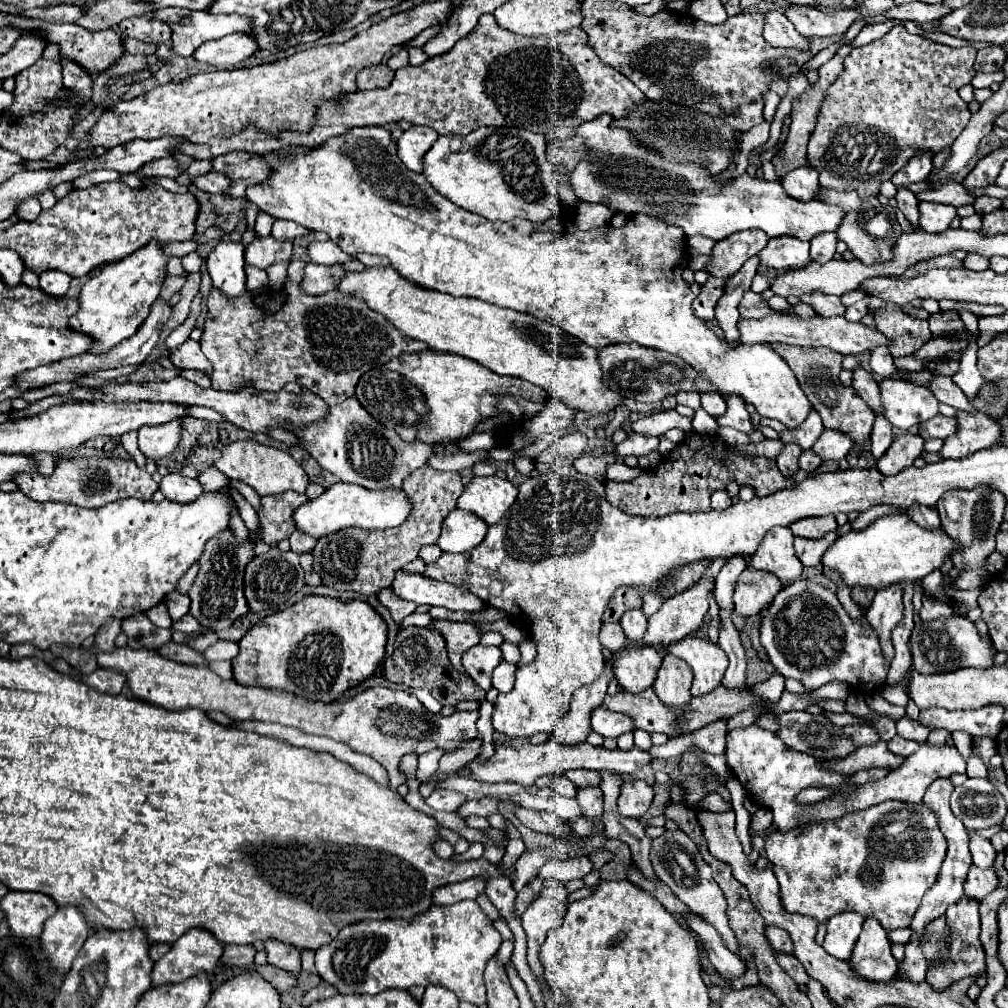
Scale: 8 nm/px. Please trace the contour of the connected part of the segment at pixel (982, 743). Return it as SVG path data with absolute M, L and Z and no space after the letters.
M974 737L972 739L972 749L982 757L984 765L988 767L988 771L994 771L994 765L990 763L990 757L996 755L996 743L990 737Z

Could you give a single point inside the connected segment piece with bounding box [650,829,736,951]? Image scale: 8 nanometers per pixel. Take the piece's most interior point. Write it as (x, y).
(677, 862)

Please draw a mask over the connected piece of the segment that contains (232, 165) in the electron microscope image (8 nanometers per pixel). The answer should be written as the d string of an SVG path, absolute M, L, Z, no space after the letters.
M242 151L226 153L214 159L214 171L224 173L232 179L232 185L228 187L226 197L244 197L244 191L248 185L258 185L268 179L268 161L260 155L250 155Z

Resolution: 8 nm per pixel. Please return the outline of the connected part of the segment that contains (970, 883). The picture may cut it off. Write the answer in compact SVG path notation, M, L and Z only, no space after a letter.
M976 865L970 867L968 879L964 881L964 895L976 897L976 901L982 901L988 893L992 893L998 887L998 875L992 871L984 871Z

